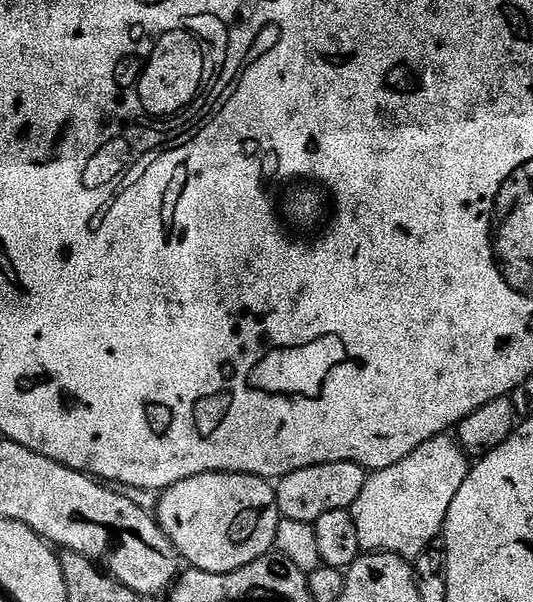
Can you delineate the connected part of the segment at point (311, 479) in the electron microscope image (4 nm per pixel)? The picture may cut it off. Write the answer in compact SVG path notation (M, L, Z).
M335 462L334 464L318 464L310 468L298 468L275 483L276 503L281 518L298 520L315 524L326 512L335 510L351 511L354 500L362 492L369 471L358 464Z

